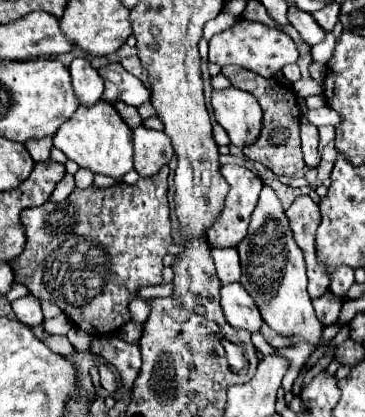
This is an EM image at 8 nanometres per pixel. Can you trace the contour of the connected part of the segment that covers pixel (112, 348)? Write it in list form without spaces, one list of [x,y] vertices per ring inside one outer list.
[[[95,337],[89,345],[89,351],[111,363],[121,373],[121,381],[127,389],[133,387],[141,369],[139,345],[125,343],[119,337]]]

